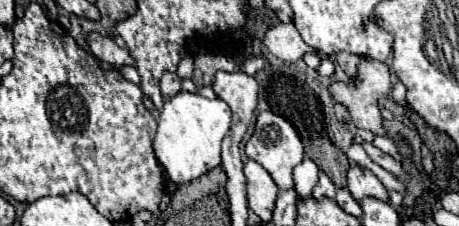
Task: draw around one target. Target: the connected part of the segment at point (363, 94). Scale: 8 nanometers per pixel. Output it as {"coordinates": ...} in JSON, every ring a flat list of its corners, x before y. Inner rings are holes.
{"coordinates":[[363,56,353,84,355,88,335,82,329,92,337,102,349,108,351,122,357,128,367,128,375,134,385,134,377,100,379,96,385,96,391,90,389,68,379,60,369,60,367,56]]}

